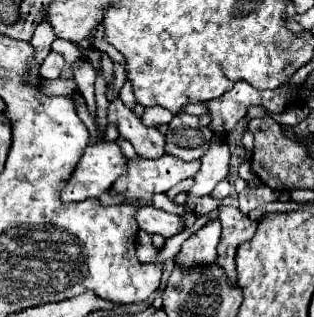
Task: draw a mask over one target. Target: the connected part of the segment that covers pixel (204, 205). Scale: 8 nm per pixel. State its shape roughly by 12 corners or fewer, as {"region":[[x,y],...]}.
{"region":[[212,195],[194,203],[194,215],[208,215],[220,207]]}

